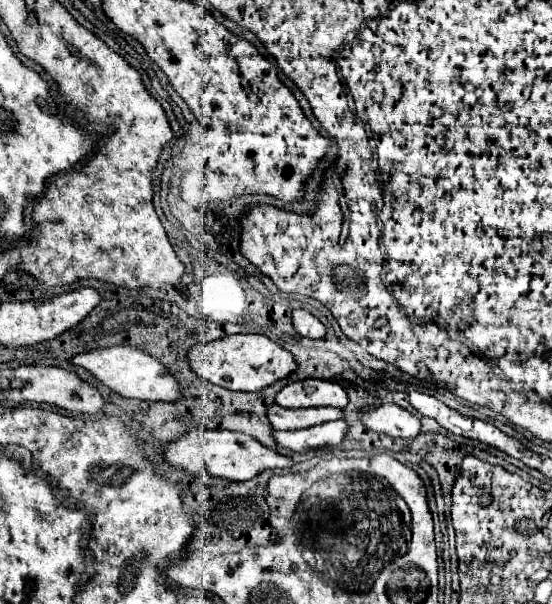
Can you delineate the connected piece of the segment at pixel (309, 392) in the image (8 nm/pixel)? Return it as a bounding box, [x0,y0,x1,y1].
[276,379,346,409]

